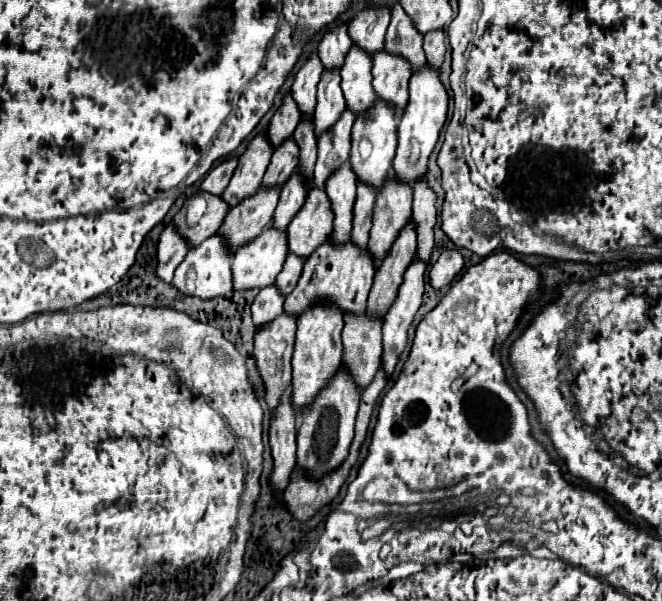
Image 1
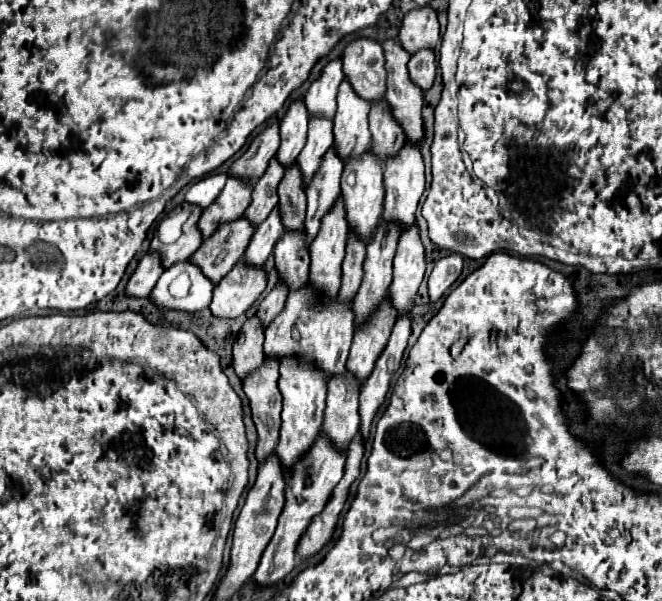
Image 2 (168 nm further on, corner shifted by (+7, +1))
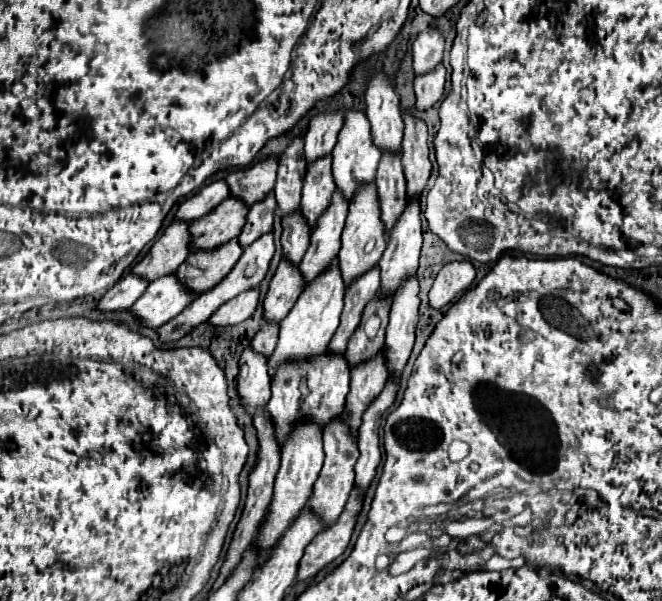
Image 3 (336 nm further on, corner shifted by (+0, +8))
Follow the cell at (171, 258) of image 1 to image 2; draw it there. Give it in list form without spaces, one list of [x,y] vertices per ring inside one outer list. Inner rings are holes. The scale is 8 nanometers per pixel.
[[[145,255],[139,265],[135,267],[133,275],[129,277],[127,285],[125,285],[125,295],[127,297],[135,297],[135,299],[141,299],[141,297],[147,297],[151,293],[151,287],[155,287],[159,275],[163,273],[163,267],[161,267],[161,259],[155,255]]]

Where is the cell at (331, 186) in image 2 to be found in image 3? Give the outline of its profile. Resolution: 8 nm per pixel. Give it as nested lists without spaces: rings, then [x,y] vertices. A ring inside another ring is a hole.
[[[336,188],[330,200],[330,208],[322,212],[322,220],[318,220],[318,228],[314,228],[310,236],[310,246],[300,262],[300,272],[304,274],[306,282],[316,278],[332,262],[332,258],[338,256],[340,234],[344,228],[346,214],[348,214],[346,198]]]

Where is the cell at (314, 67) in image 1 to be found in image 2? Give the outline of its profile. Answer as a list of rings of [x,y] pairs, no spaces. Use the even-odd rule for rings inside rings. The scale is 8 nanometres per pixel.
[[[303,99],[291,103],[287,115],[281,121],[279,131],[281,131],[281,147],[275,159],[287,169],[295,165],[297,155],[301,153],[307,141],[307,111],[303,107]]]

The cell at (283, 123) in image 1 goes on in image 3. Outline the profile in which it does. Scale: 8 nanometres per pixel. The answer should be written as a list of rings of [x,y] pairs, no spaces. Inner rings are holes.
[[[268,156],[268,158],[260,160],[258,164],[230,172],[226,176],[230,194],[236,198],[242,198],[248,206],[262,200],[274,188],[276,166],[278,166],[278,158]]]

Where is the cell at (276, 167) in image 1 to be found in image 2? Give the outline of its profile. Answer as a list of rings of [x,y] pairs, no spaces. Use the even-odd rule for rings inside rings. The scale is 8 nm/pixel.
[[[273,159],[269,163],[263,179],[259,179],[259,183],[255,183],[253,195],[251,195],[251,205],[243,213],[243,217],[253,227],[261,225],[269,217],[273,207],[277,205],[277,185],[281,179],[283,179],[283,167],[279,167],[279,163],[275,163],[275,159]]]

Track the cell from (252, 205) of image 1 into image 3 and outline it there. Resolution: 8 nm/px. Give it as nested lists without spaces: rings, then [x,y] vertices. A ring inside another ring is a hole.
[[[234,238],[230,244],[214,248],[214,252],[190,252],[176,274],[194,292],[206,292],[228,276],[240,256],[242,246],[238,244],[238,238]]]

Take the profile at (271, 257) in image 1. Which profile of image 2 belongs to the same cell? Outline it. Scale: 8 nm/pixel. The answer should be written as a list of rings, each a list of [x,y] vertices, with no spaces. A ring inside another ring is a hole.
[[[239,261],[227,277],[213,289],[211,313],[221,319],[235,319],[247,313],[259,295],[265,291],[267,277],[263,269],[249,269],[243,261]]]

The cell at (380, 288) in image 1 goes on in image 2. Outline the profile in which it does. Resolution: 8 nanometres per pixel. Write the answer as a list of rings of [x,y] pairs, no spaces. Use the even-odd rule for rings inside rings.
[[[385,301],[385,305],[379,307],[379,311],[375,313],[375,319],[371,319],[367,327],[359,327],[355,331],[351,353],[347,359],[347,371],[353,373],[359,383],[363,383],[371,375],[379,355],[383,353],[383,347],[387,345],[393,325],[395,311],[391,311]]]

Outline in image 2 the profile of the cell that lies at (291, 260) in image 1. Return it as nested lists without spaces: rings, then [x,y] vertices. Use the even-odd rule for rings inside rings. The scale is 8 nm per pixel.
[[[277,283],[275,289],[263,299],[263,303],[259,305],[259,311],[257,311],[257,317],[263,325],[263,329],[267,329],[271,325],[271,321],[283,311],[285,307],[285,299],[287,299],[287,287],[283,287],[283,283]]]

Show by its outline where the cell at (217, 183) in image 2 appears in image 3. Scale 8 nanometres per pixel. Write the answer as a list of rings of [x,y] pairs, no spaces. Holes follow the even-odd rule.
[[[224,180],[210,182],[210,184],[202,186],[196,194],[192,194],[190,198],[186,198],[180,204],[180,208],[176,212],[176,218],[186,220],[186,222],[192,222],[198,216],[208,214],[212,208],[216,208],[228,196],[230,196],[230,192],[226,192],[226,182]]]

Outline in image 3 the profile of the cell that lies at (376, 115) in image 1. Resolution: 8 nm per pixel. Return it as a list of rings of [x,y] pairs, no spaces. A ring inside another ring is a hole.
[[[362,184],[358,192],[354,192],[354,200],[350,200],[346,226],[342,232],[342,248],[340,248],[340,270],[346,286],[366,270],[378,264],[382,258],[382,252],[386,248],[386,228],[382,224],[380,208],[378,208],[378,196],[376,196],[376,184]]]

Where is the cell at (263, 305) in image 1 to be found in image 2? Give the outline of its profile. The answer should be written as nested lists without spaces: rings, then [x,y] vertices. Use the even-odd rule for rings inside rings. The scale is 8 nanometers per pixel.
[[[253,317],[241,327],[239,337],[233,345],[233,369],[243,381],[249,373],[259,369],[263,359],[263,331],[259,331],[257,317]]]

